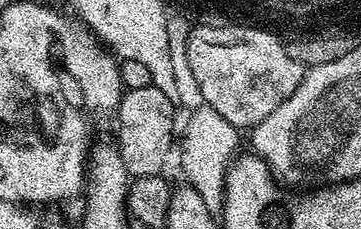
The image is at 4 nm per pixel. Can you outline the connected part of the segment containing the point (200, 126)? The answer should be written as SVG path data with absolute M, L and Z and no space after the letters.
M204 104L198 105L197 110L185 122L185 131L179 134L179 154L181 150L181 166L185 169L188 181L199 192L199 196L203 196L203 204L207 204L209 209L217 212L220 211L225 201L225 171L229 169L237 150L237 134L238 127L232 126L227 120L223 120L223 116L219 116L219 112L215 112L215 108Z

